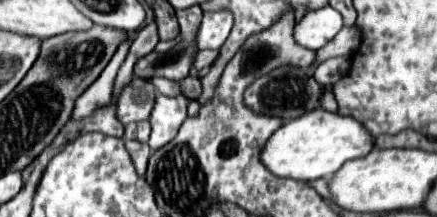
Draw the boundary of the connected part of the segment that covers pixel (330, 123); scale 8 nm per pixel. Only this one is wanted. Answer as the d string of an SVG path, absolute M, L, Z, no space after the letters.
M314 109L298 119L284 123L264 145L262 163L278 177L290 177L296 181L316 181L332 177L346 161L368 155L374 149L374 137L362 123L340 113Z

